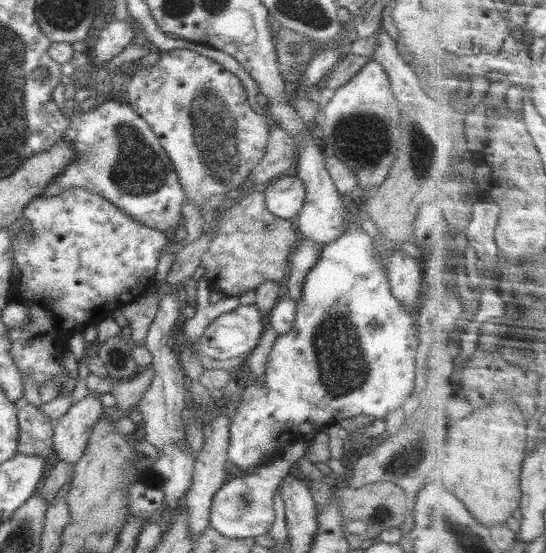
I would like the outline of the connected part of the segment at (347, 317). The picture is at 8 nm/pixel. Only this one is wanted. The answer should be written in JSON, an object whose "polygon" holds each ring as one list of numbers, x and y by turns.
{"polygon":[[352,223,345,228,345,231,336,240,328,241,320,251,319,262,317,262,310,272,306,275,306,281,302,284,302,297,296,302,296,317,294,325,290,332,286,332,284,336,278,336,273,343,272,351,266,362,265,373,266,378,264,387,260,387,256,383,256,379,252,378,251,385,248,385,241,394,240,401,234,407,231,417,231,426,229,431,229,447,227,450,228,464,231,473,237,475,254,474,254,470,262,465,268,464,276,460,282,455,284,448,297,440,303,440,302,434,299,432,300,424,309,422,313,424,316,433,322,433,324,428,334,426,344,419,351,419,360,414,370,416,372,419,385,419,387,414,398,410,399,408,408,409,407,403,412,396,412,390,416,389,416,366,420,366,420,360,423,356,419,352,419,338,416,335,416,319,415,315,406,312,406,309,392,296,387,276,385,275,385,267,381,262,381,258,377,255,374,239,367,232,361,229,360,225]]}

